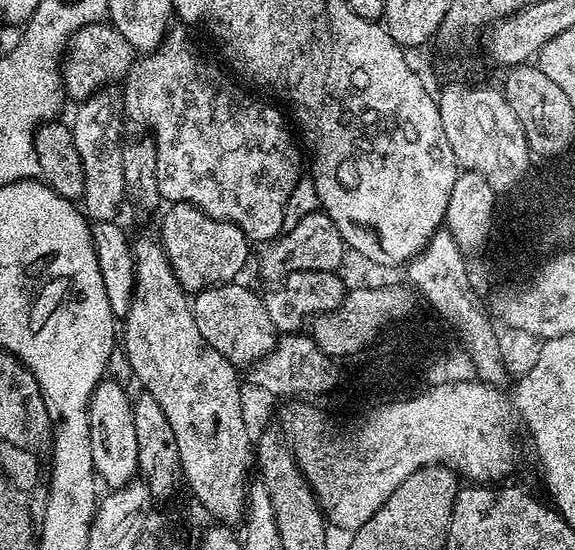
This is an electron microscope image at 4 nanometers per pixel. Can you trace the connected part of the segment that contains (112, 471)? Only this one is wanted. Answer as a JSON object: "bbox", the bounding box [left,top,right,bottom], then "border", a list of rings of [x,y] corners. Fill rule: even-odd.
{"bbox":[88,380,138,490],"border":[[[101,380],[92,387],[88,400],[88,435],[92,468],[108,490],[117,490],[137,477],[138,440],[134,433],[133,399],[116,382]]]}

